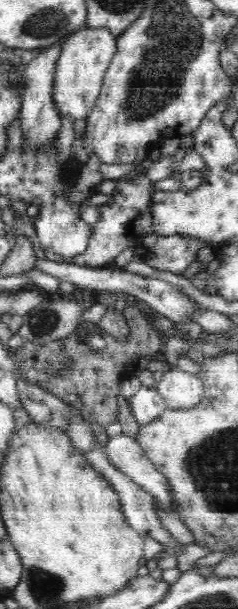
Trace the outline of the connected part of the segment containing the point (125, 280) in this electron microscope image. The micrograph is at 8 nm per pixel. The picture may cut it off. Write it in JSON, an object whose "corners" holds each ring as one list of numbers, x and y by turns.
{"corners":[[37,259,36,267,43,273,54,276,61,281,67,280,72,282,82,290,90,289,94,292,114,291,123,292,132,296,133,299,139,300,142,304,147,304,149,308,154,309,159,314,165,315,172,322,191,322,191,314,199,308,199,304,194,302,184,294,179,287,165,280,157,278,148,278,145,276,129,273,126,270,118,270,113,266,109,267,82,267,70,260,63,262,51,261,49,259]]}

